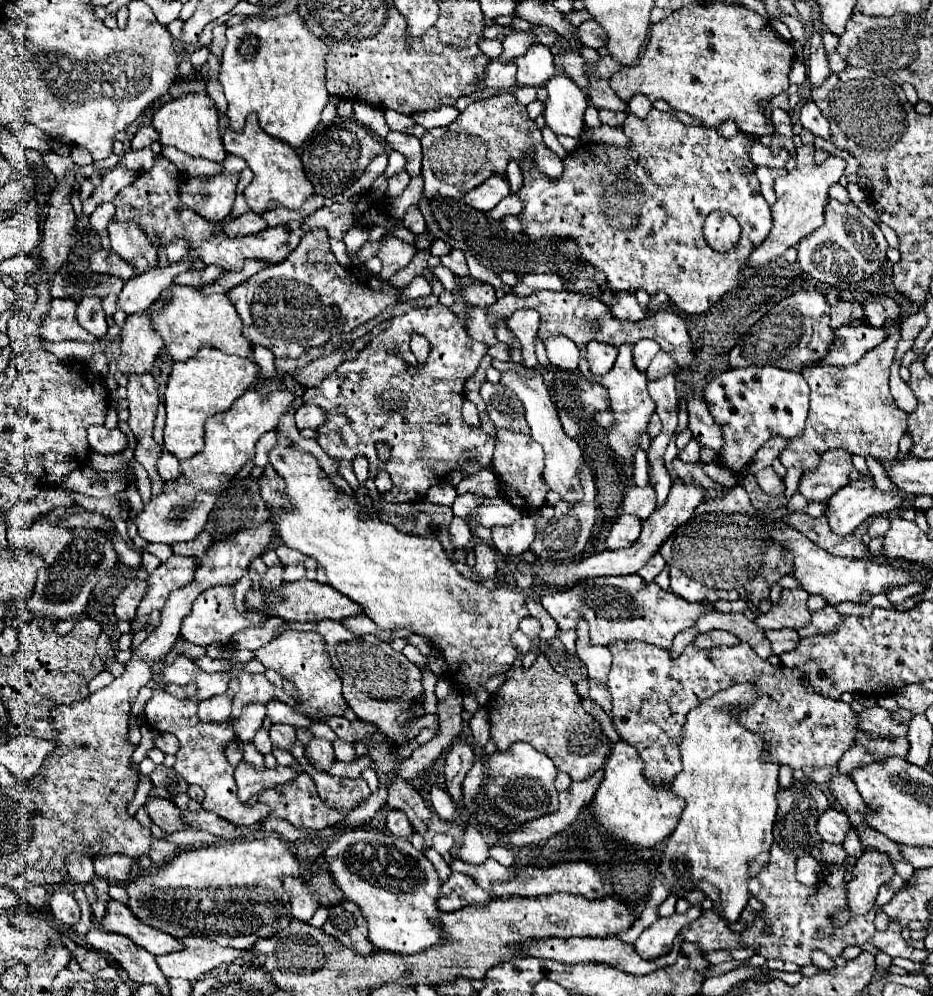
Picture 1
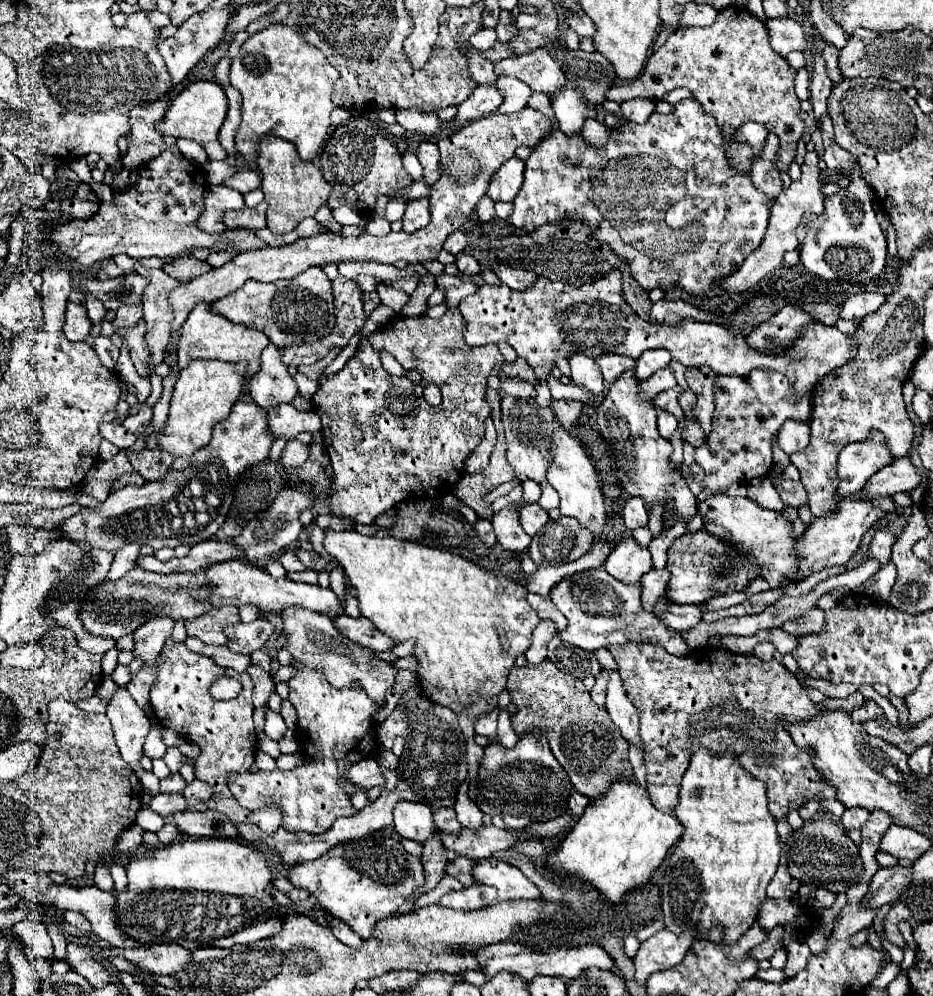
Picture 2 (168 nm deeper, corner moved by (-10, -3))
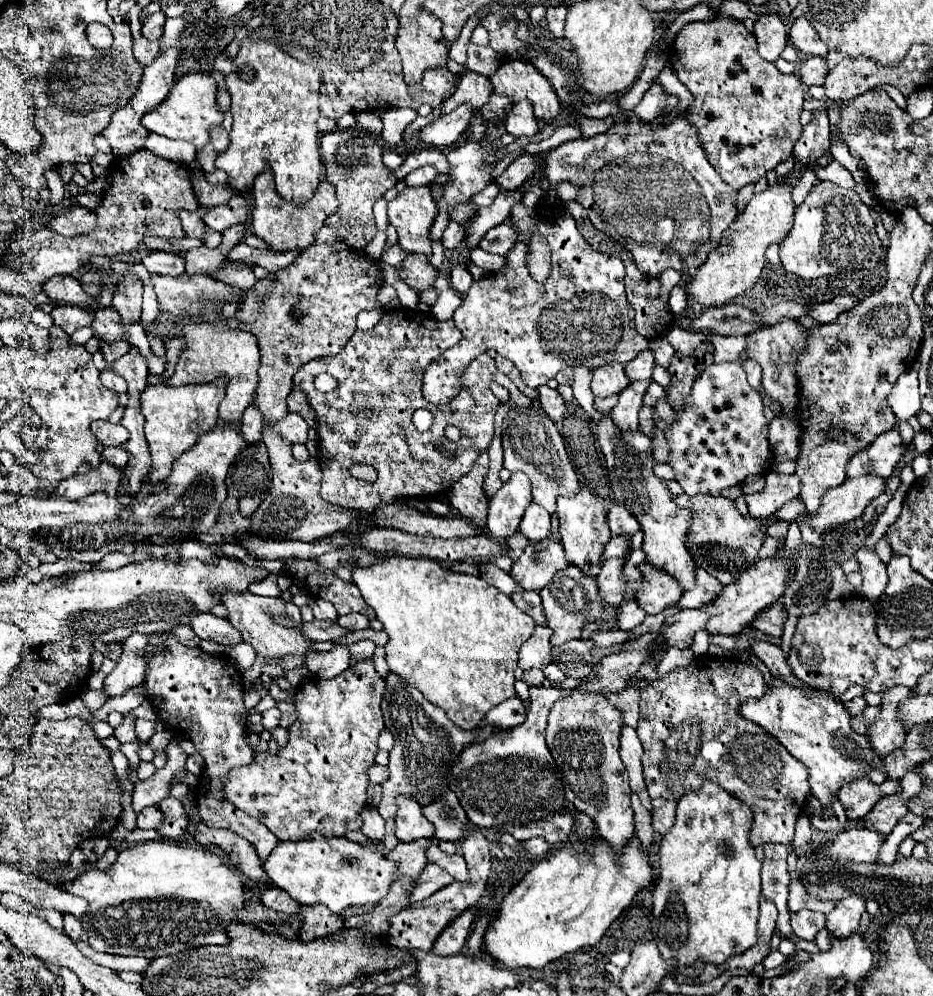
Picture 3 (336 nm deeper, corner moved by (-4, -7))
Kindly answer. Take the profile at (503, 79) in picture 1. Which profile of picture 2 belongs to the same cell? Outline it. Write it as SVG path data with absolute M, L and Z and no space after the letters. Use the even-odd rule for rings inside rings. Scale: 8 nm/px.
M478 85L474 89L474 93L458 105L458 113L454 117L454 125L456 123L470 123L478 117L486 117L490 113L494 113L502 103L502 95L498 91L496 85Z

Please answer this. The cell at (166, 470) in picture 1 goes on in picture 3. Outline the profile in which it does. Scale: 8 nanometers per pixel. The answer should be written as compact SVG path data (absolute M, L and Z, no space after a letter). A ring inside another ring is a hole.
M106 447L102 453L102 459L106 459L108 463L116 465L118 469L126 469L128 461L130 461L130 453L126 453L122 447Z

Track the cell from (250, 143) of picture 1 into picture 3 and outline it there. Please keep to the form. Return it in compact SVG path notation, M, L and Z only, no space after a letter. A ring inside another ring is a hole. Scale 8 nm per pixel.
M266 167L254 181L252 187L254 195L254 207L252 207L252 229L254 235L264 239L272 249L276 251L288 251L288 249L306 249L314 243L314 235L324 227L324 221L328 215L332 215L338 209L338 199L334 193L334 187L328 181L320 181L316 187L312 199L304 201L302 205L288 203L282 199L274 185L274 173L270 167Z

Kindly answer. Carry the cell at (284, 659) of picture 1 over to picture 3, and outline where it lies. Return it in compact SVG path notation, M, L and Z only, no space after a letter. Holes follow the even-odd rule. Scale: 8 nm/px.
M372 659L348 667L332 679L310 677L310 681L296 691L294 705L298 717L288 727L288 743L278 749L276 755L256 753L250 765L232 769L224 783L224 797L244 813L262 821L278 841L308 839L312 833L342 837L346 831L358 831L362 827L360 811L366 807L366 769L376 763L376 741L384 729L380 709L384 689L384 679L376 673Z

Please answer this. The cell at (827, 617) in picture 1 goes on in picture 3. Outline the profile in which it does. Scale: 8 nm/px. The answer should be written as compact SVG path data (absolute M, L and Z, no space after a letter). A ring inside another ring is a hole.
M774 603L766 611L762 611L762 615L758 615L758 619L752 623L752 627L760 629L762 633L768 633L772 637L780 637L784 633L786 621L788 621L788 611L784 609L784 605Z

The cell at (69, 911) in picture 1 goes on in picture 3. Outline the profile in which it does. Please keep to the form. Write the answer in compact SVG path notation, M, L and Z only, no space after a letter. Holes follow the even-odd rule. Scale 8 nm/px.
M64 915L64 931L70 939L78 939L78 941L86 941L86 931L82 927L82 923L74 917L74 915Z

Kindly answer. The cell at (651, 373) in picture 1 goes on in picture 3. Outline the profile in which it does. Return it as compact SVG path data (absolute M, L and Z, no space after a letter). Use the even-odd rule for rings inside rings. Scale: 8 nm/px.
M632 381L620 395L618 395L618 403L612 409L612 421L616 421L616 425L620 429L636 429L638 427L638 411L642 407L642 399L644 393L648 389L650 381Z

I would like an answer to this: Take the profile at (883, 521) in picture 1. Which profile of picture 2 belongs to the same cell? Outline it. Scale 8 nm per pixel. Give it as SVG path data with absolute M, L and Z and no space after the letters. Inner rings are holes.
M886 529L876 531L870 547L868 547L868 559L876 559L880 561L880 565L888 565L890 563L890 549L894 545L894 535L888 533Z

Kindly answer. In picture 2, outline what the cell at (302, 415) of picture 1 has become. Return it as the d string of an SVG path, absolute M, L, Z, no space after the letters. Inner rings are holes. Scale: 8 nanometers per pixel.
M274 405L266 409L268 413L268 433L274 439L294 439L298 433L320 431L320 417L314 411L298 411L292 405Z

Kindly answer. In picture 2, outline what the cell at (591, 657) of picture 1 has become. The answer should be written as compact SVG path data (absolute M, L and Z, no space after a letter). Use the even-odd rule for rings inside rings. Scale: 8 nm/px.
M610 671L608 695L606 695L606 709L608 709L614 725L620 729L622 737L630 745L636 745L636 747L644 749L642 739L640 739L640 717L638 717L638 709L626 697L624 685L622 685L620 675L616 671Z

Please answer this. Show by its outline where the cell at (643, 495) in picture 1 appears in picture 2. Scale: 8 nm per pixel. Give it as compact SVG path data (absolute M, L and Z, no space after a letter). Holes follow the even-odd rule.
M628 499L624 511L622 511L622 519L624 519L624 525L628 529L638 529L638 527L646 527L648 523L648 511L644 509L644 501L642 499Z

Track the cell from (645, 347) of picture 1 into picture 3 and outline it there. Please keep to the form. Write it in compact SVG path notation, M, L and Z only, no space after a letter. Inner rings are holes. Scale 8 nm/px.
M642 351L634 361L626 363L626 375L630 381L638 381L638 379L650 379L654 371L654 353Z

